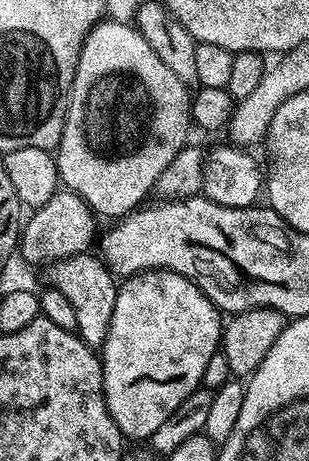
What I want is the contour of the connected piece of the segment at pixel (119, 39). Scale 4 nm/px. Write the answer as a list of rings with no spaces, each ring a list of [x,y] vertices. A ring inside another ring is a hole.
[[[99,23],[78,58],[64,133],[56,148],[61,186],[77,193],[98,217],[125,217],[141,208],[160,173],[187,146],[191,98],[180,77],[156,57],[137,26]]]

